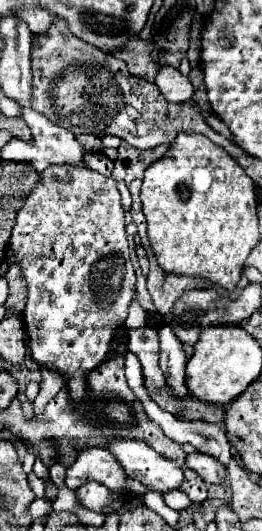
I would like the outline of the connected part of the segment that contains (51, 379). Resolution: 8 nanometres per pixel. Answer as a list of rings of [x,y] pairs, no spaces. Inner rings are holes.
[[[41,366],[41,376],[43,376],[43,380],[41,380],[41,390],[39,390],[39,396],[37,396],[35,404],[33,404],[37,416],[43,416],[45,404],[47,404],[47,402],[63,388],[63,384],[65,384],[65,378],[63,378],[61,374],[51,372],[51,370],[43,368],[43,366]]]

